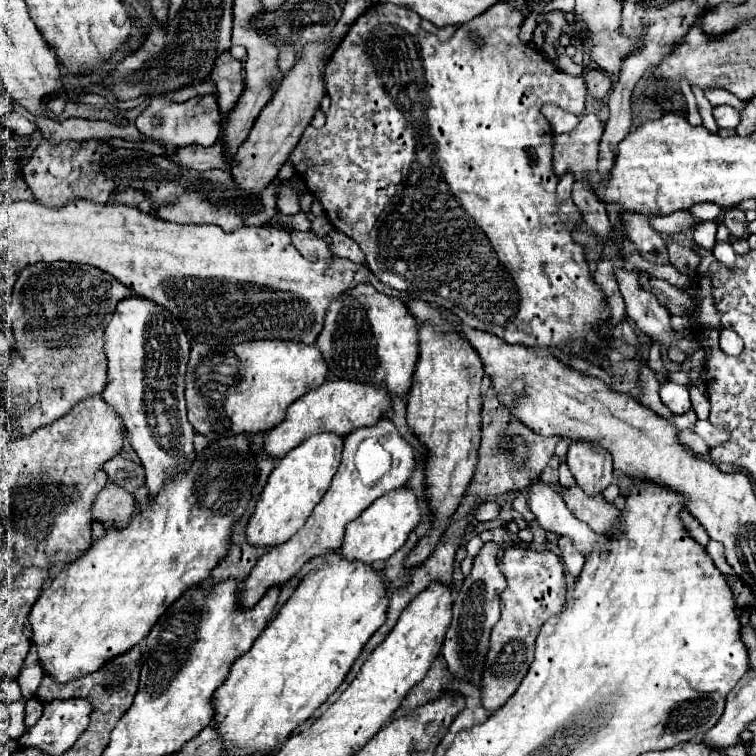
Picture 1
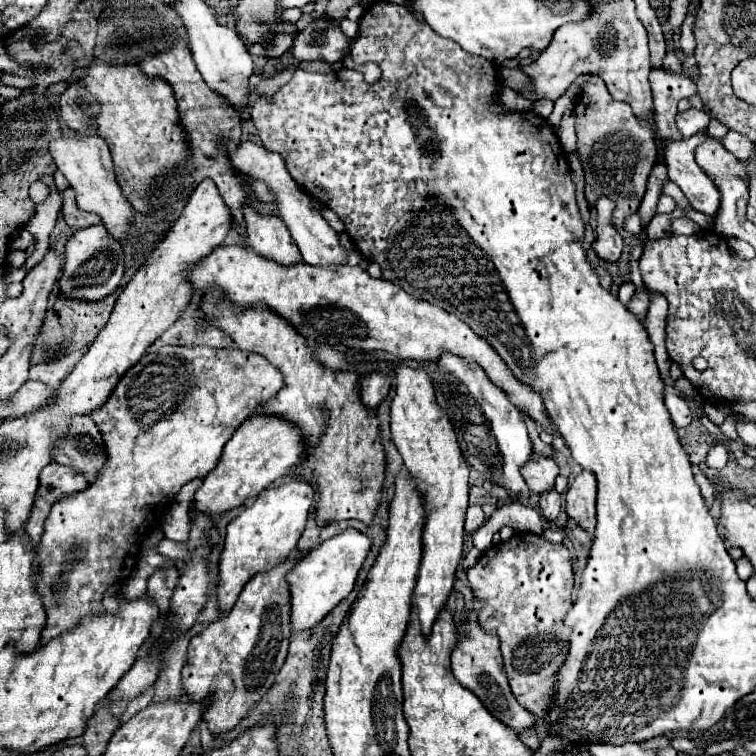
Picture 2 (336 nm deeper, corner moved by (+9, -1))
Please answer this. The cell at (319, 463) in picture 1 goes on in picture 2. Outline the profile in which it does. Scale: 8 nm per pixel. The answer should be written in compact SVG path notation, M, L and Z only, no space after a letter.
M290 475L288 483L268 487L236 519L230 521L226 529L224 551L220 555L218 605L222 613L234 607L242 587L250 581L254 573L276 567L296 549L296 543L306 527L312 503L314 503L314 487L308 481Z

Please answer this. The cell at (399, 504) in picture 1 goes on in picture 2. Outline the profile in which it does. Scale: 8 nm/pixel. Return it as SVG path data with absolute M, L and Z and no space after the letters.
M344 529L342 533L326 539L316 549L312 549L296 567L286 575L290 583L290 597L292 597L292 627L302 631L314 627L322 621L352 589L358 577L358 571L370 553L372 539L358 529Z

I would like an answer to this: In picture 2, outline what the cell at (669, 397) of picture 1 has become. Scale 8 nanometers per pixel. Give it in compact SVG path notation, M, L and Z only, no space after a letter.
M666 393L664 395L664 403L666 403L666 409L672 417L672 423L674 427L686 427L694 417L692 417L692 409L688 407L688 403L676 395L676 393Z

